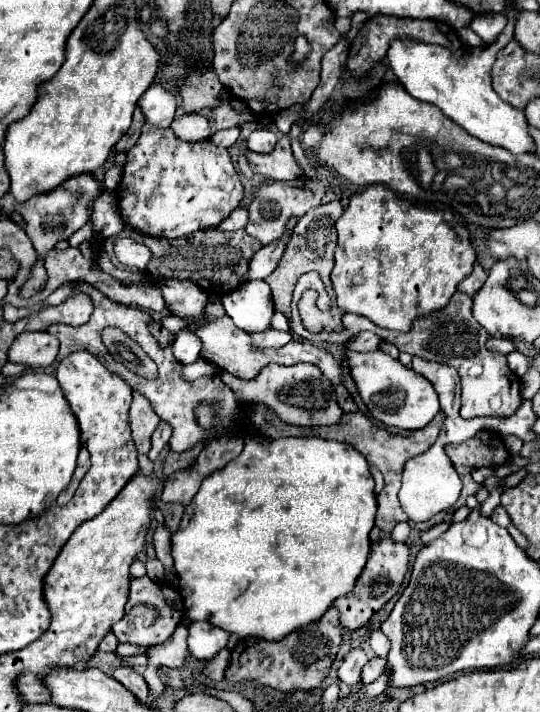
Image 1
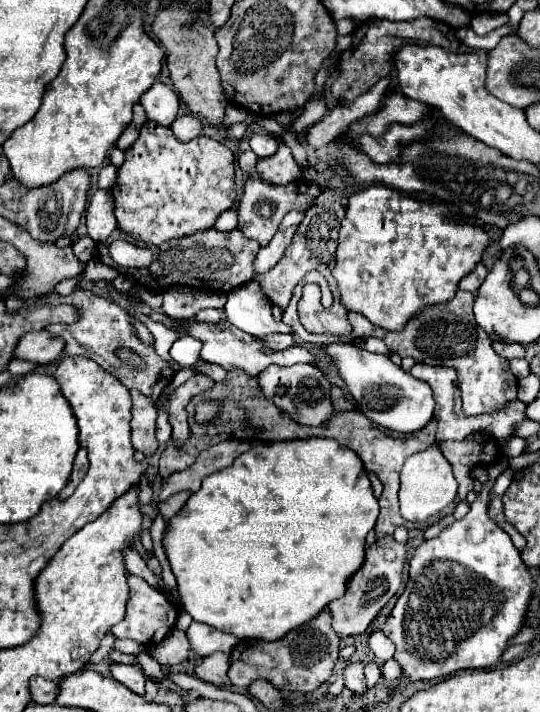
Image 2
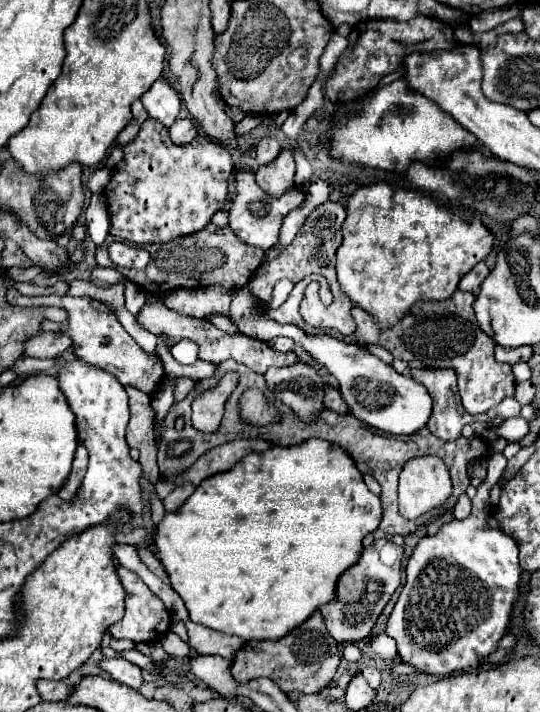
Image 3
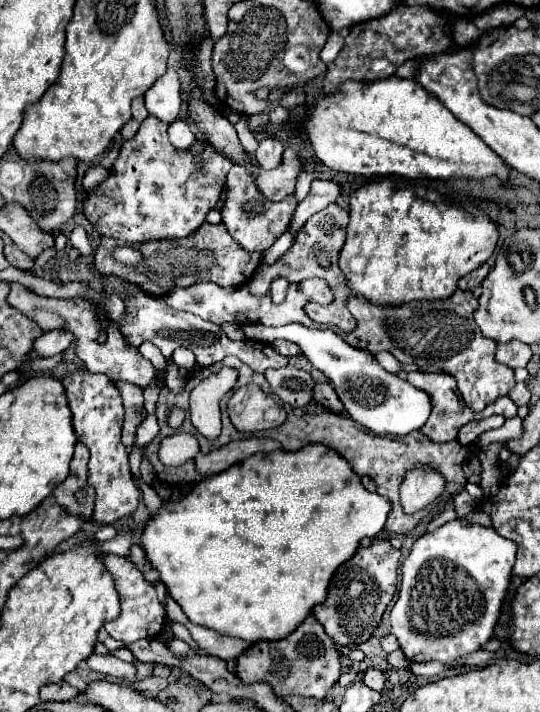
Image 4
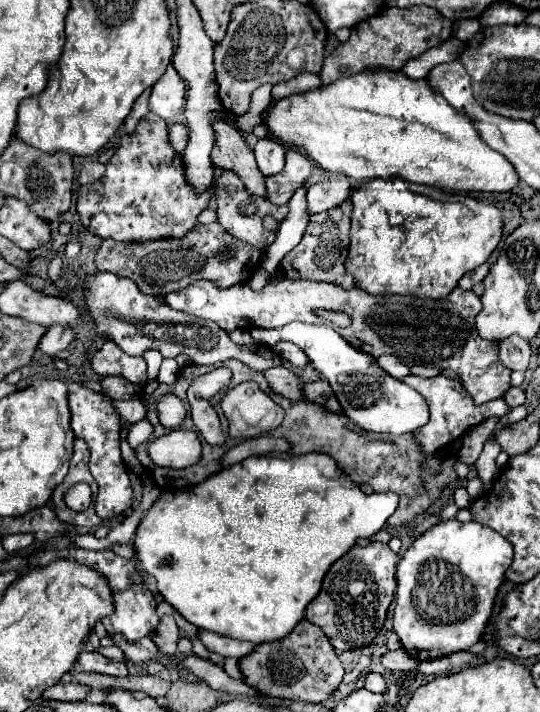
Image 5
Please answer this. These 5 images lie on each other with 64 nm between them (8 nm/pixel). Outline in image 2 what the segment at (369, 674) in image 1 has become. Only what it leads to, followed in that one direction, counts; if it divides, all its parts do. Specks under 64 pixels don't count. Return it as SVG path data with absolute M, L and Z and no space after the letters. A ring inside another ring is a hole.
M368 662L368 664L364 666L364 676L366 676L368 688L374 688L374 684L376 684L378 678L380 678L380 666L378 666L376 662Z

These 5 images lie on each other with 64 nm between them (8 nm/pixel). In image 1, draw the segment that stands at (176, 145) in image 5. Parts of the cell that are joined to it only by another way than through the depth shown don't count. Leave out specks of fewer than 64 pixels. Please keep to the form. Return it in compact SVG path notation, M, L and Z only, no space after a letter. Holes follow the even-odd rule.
M184 114L176 118L170 128L184 142L200 142L210 138L210 122L200 114Z

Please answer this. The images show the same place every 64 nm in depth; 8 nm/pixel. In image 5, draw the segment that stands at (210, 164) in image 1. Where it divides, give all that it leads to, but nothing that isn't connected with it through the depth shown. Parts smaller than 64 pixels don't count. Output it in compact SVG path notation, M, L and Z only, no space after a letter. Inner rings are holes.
M158 116L142 118L136 132L122 138L120 148L112 156L112 160L106 166L106 174L96 180L96 184L80 186L78 192L78 214L82 218L82 224L100 238L114 238L122 242L148 242L156 238L180 238L188 234L196 224L202 210L208 208L210 198L214 196L216 180L222 176L222 168L214 168L214 182L202 192L196 194L194 188L186 180L186 170L182 156L174 152L174 148L168 142L168 126Z

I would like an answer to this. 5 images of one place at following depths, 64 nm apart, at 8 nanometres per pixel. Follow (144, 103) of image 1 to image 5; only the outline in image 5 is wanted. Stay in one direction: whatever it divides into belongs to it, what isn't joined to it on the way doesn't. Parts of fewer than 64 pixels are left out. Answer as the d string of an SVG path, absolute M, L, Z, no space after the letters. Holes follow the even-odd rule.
M170 66L164 76L152 86L152 94L150 94L150 110L156 112L162 118L170 118L174 116L184 102L184 80L178 76L178 72Z

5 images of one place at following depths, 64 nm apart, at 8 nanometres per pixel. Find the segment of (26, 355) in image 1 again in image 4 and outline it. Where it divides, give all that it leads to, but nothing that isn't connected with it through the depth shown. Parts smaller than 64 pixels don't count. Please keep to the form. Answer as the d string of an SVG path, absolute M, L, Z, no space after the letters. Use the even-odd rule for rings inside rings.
M52 330L52 332L44 332L40 338L34 340L32 344L32 352L36 352L38 356L46 358L46 356L56 356L62 354L70 344L72 344L72 334L70 332L60 332L60 330Z

